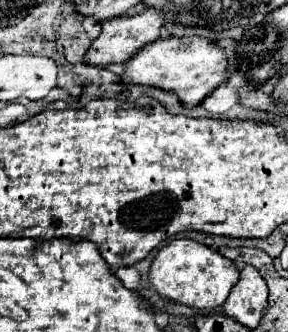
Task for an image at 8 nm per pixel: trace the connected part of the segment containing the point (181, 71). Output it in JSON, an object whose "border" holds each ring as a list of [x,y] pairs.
{"border":[[[186,36],[186,38],[166,38],[156,40],[140,48],[126,64],[124,74],[120,76],[122,84],[140,84],[154,86],[166,92],[172,92],[180,98],[182,106],[198,106],[212,90],[226,82],[226,56],[224,48],[218,48],[206,38]]]}

